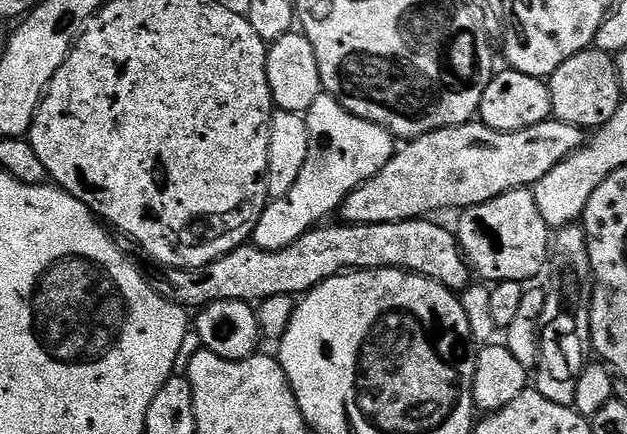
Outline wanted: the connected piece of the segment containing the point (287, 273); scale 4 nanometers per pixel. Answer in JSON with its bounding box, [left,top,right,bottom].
[119,217,471,309]

